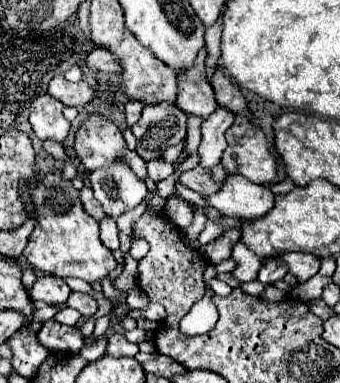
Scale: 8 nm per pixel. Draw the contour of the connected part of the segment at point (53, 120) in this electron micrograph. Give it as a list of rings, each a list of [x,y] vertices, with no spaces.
[[[44,94],[32,102],[30,108],[30,124],[34,134],[40,140],[56,140],[62,142],[70,132],[70,122],[62,116],[62,104],[52,96]]]

